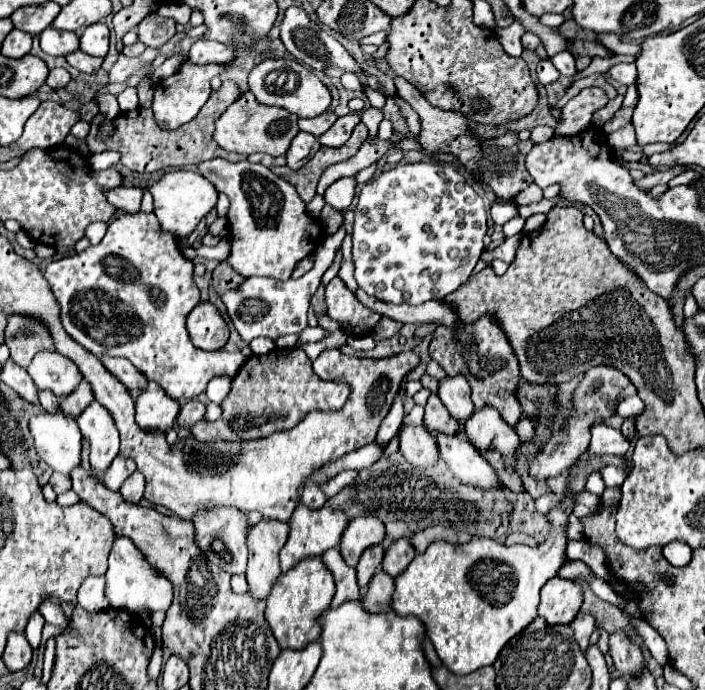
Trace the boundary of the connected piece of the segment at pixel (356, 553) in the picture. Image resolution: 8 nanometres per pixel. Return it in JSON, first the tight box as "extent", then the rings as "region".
{"extent":[339,517,385,567],"region":[[[359,517],[359,519],[351,521],[347,525],[347,529],[343,531],[339,551],[341,551],[343,559],[347,561],[347,565],[355,567],[359,563],[361,553],[367,547],[379,545],[383,539],[385,539],[385,527],[383,527],[383,523],[379,523],[379,519]]]}

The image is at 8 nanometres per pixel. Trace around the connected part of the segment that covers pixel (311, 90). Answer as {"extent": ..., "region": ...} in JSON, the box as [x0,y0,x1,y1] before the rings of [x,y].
{"extent":[249,59,331,117],"region":[[[267,59],[259,63],[249,73],[249,91],[253,91],[259,103],[285,107],[289,113],[295,113],[299,117],[317,117],[331,105],[331,93],[319,81],[319,77],[291,59]]]}

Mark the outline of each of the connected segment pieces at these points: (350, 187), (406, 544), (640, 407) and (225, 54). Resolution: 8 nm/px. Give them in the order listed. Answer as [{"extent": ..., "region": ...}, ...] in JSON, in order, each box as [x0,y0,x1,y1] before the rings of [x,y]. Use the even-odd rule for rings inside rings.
[{"extent":[323,177,355,211],"region":[[[347,177],[347,179],[339,179],[333,185],[329,185],[323,197],[333,209],[343,211],[343,209],[347,209],[351,205],[353,195],[355,195],[355,179]]]},{"extent":[383,539,415,577],"region":[[[397,539],[385,551],[383,571],[387,571],[391,577],[397,577],[407,569],[407,565],[413,561],[413,557],[415,557],[415,547],[411,547],[411,541],[409,539]]]},{"extent":[616,394,645,419],"region":[[[636,394],[623,400],[621,399],[616,406],[616,413],[625,419],[641,415],[644,409],[645,404]]]},{"extent":[189,41,235,65],"region":[[[195,41],[189,49],[189,63],[191,65],[207,65],[207,63],[225,63],[235,57],[235,51],[231,47],[225,47],[217,41]]]}]

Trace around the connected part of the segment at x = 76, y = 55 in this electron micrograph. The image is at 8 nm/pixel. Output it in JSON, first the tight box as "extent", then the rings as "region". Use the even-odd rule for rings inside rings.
{"extent":[65,51,103,73],"region":[[[73,51],[73,53],[67,55],[65,59],[69,61],[71,67],[79,69],[81,73],[95,73],[95,71],[101,67],[101,63],[103,63],[101,57],[87,55],[87,53],[83,53],[83,51]]]}

